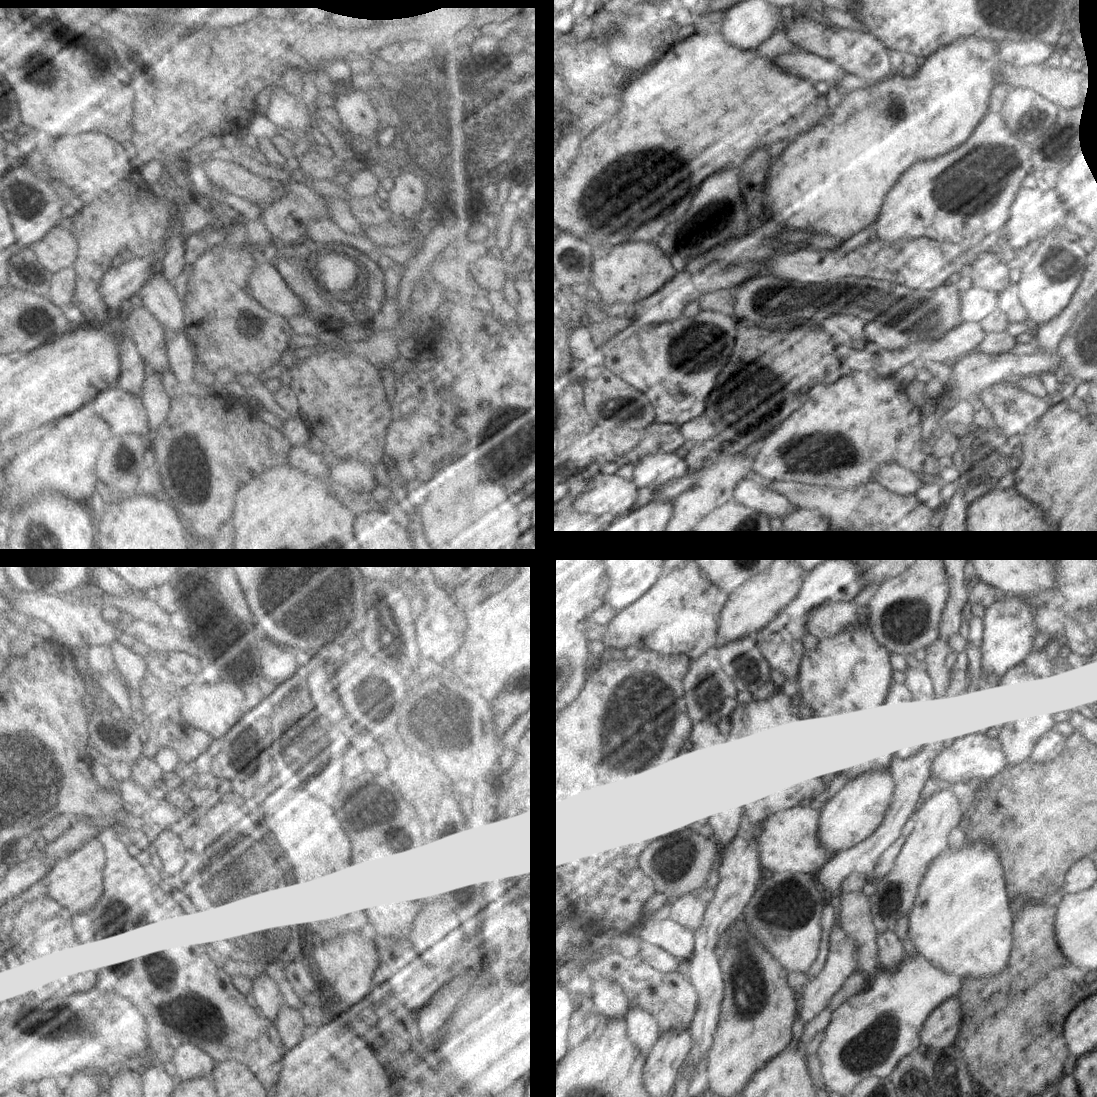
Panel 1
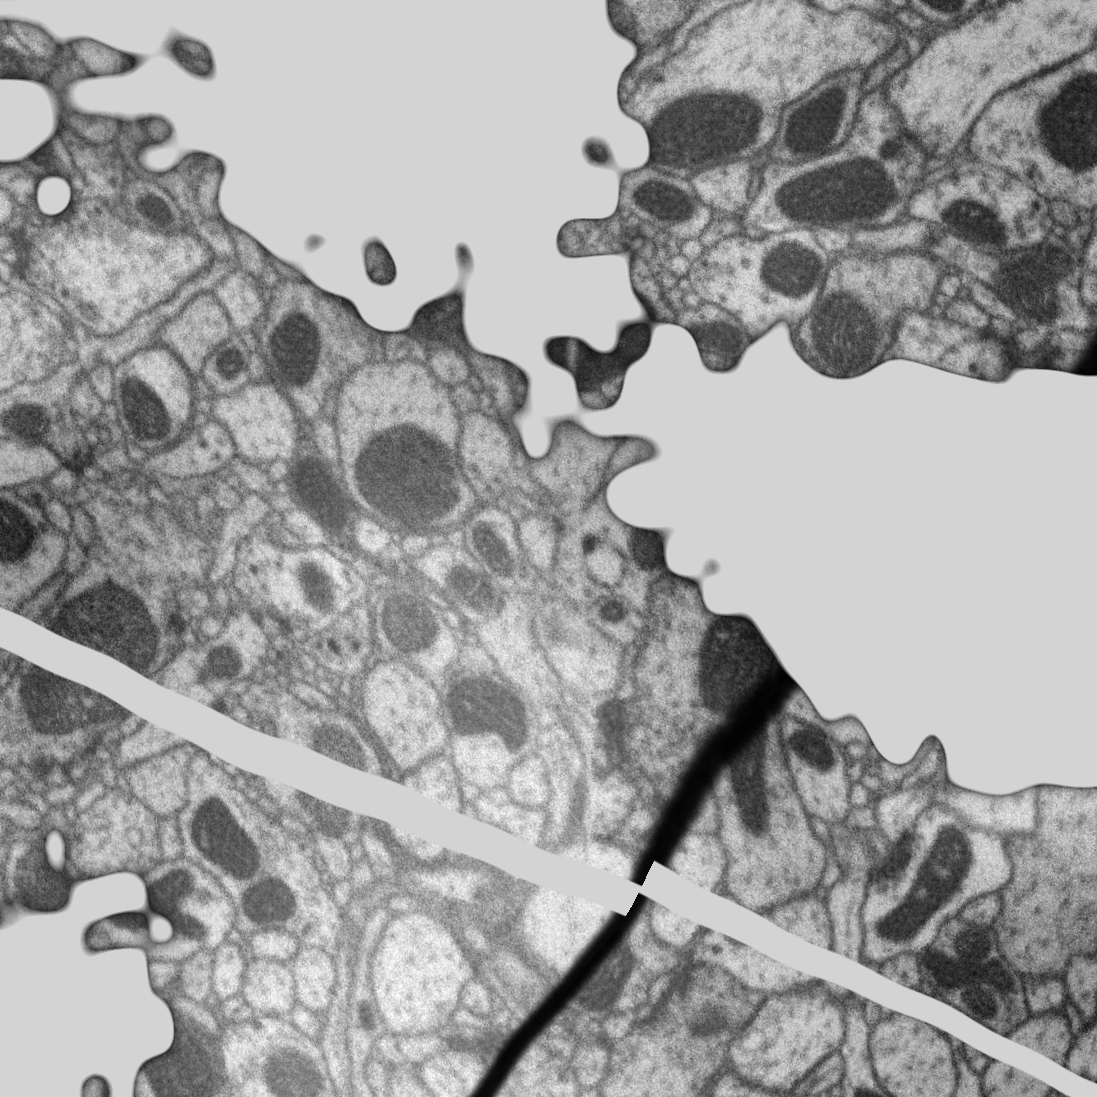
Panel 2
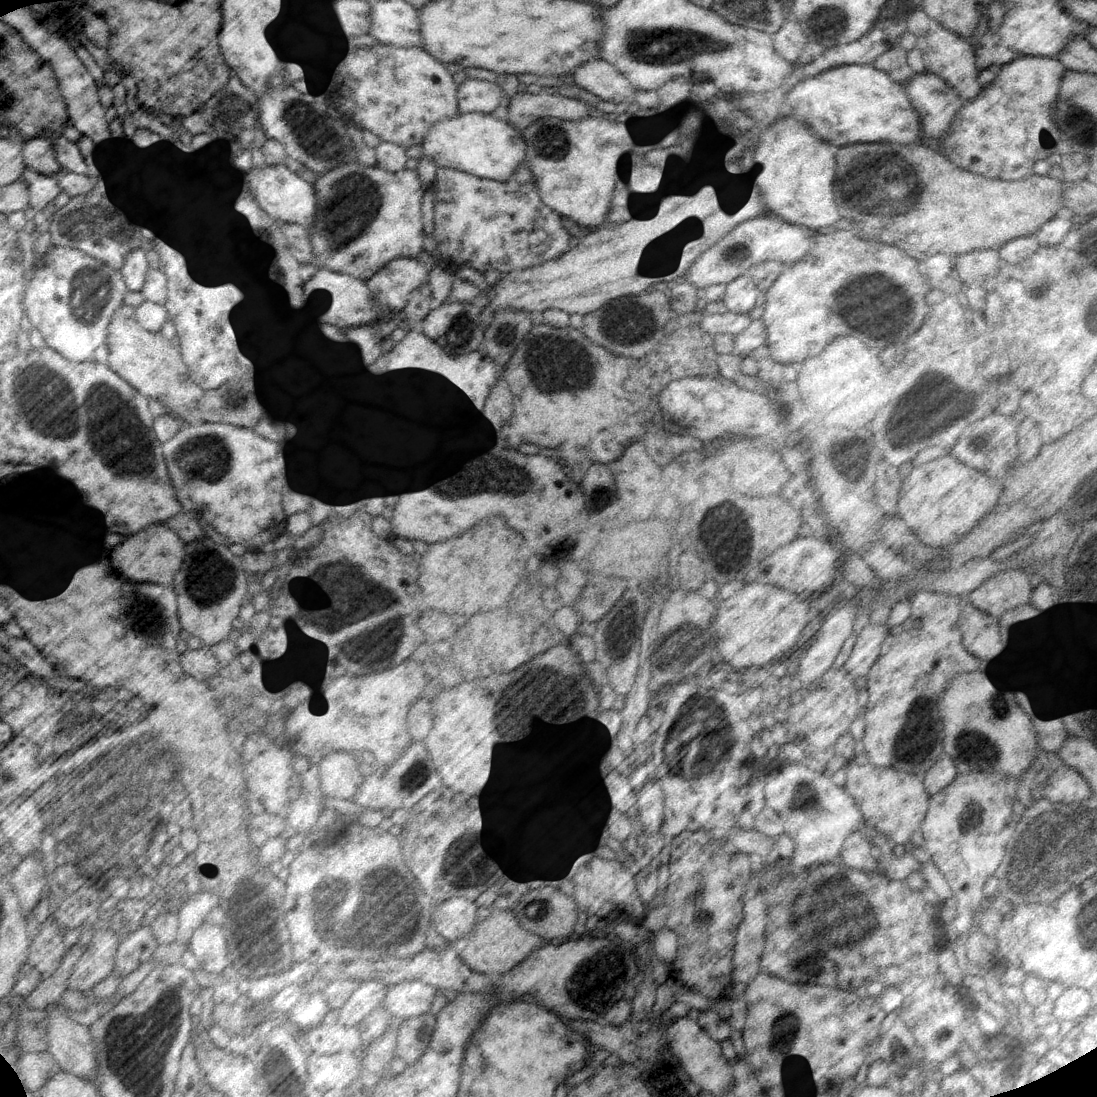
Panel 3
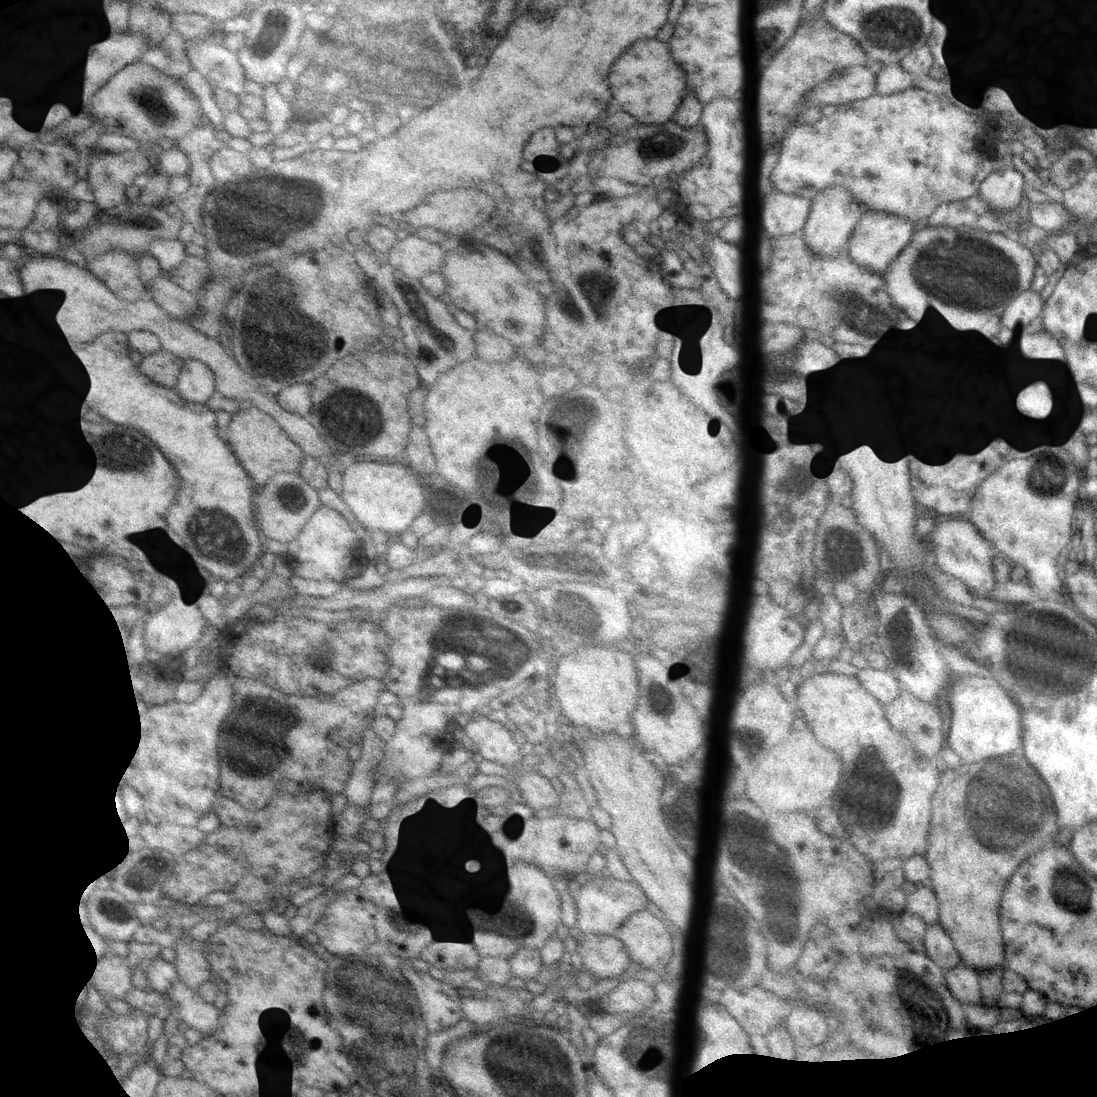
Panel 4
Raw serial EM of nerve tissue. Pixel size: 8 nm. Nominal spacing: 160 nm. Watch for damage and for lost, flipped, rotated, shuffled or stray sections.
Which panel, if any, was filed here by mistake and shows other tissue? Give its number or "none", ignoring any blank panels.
none

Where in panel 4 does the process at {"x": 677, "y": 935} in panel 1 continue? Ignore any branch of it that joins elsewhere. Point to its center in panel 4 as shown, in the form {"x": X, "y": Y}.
{"x": 885, "y": 686}

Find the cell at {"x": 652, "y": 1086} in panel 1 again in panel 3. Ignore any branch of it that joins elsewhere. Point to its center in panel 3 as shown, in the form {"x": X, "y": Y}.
{"x": 762, "y": 237}

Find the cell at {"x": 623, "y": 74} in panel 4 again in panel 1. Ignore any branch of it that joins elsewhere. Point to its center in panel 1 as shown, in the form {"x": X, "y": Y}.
{"x": 623, "y": 274}

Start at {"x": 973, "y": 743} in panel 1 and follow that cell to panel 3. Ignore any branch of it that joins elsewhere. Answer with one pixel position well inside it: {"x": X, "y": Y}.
{"x": 395, "y": 21}

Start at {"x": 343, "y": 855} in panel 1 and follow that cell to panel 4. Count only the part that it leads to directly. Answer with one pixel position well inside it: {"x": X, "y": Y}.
{"x": 594, "y": 686}

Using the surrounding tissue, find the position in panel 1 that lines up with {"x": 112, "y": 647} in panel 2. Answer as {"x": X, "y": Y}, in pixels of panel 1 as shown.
{"x": 29, "y": 789}

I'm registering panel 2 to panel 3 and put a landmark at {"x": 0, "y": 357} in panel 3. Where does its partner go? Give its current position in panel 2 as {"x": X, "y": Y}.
{"x": 971, "y": 120}

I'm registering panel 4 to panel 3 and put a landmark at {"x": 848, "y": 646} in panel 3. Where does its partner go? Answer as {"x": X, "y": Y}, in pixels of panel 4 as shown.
{"x": 571, "y": 797}

